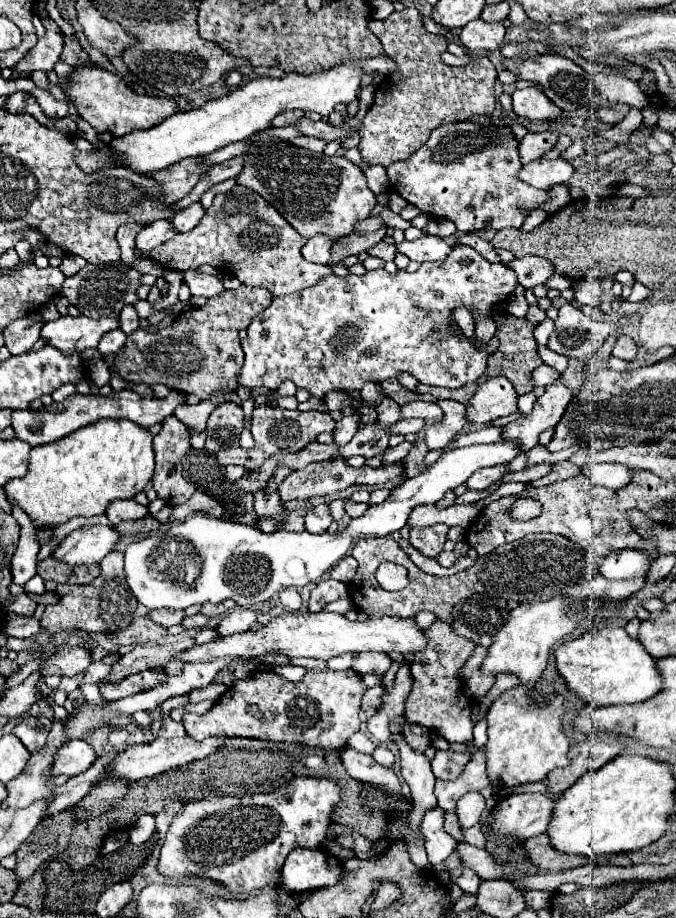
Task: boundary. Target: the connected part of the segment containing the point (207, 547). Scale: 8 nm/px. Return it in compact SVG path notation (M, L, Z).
M388 500L370 506L364 516L352 518L348 526L342 532L336 534L308 534L308 532L276 532L276 534L264 534L256 530L256 526L216 520L206 514L196 514L188 518L182 524L174 524L164 532L158 532L158 536L146 536L126 548L124 562L126 562L126 576L128 584L138 598L140 604L144 604L148 610L158 608L176 608L184 610L192 604L206 604L206 602L222 602L226 598L234 600L236 604L244 608L252 608L264 600L270 600L276 592L282 592L284 588L302 588L310 582L320 580L324 572L328 572L340 558L344 558L344 552L352 548L352 544L362 536L388 536L390 532L398 532L404 528L404 508L390 508Z

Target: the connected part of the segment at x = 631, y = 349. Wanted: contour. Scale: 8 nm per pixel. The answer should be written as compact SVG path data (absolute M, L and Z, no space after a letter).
M626 334L616 336L616 344L614 344L614 350L612 350L614 356L618 356L622 360L632 360L636 356L636 352L638 352L638 346L630 336L626 336Z

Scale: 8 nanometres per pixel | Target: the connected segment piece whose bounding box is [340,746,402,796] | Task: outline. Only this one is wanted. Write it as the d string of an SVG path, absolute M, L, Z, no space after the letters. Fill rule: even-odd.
M344 748L340 752L340 760L346 768L346 772L360 780L360 782L370 782L370 784L376 784L376 786L382 786L386 788L392 796L398 796L400 794L400 782L398 782L398 776L394 774L392 768L386 768L386 766L380 766L372 756L368 754L362 754L362 752L356 752L352 748Z

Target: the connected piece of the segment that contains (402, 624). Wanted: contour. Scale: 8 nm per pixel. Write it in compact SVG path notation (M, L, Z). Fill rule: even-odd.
M284 612L282 616L274 618L270 624L262 626L260 630L246 630L242 634L232 634L226 638L216 638L208 644L194 644L192 648L178 652L170 658L170 662L182 662L182 664L198 664L198 662L214 662L222 658L260 658L266 654L282 654L288 658L294 656L306 656L306 658L322 658L330 660L334 656L346 654L346 652L416 652L424 648L424 634L420 628L416 628L412 618L368 618L366 622L350 622L342 614L334 612Z

